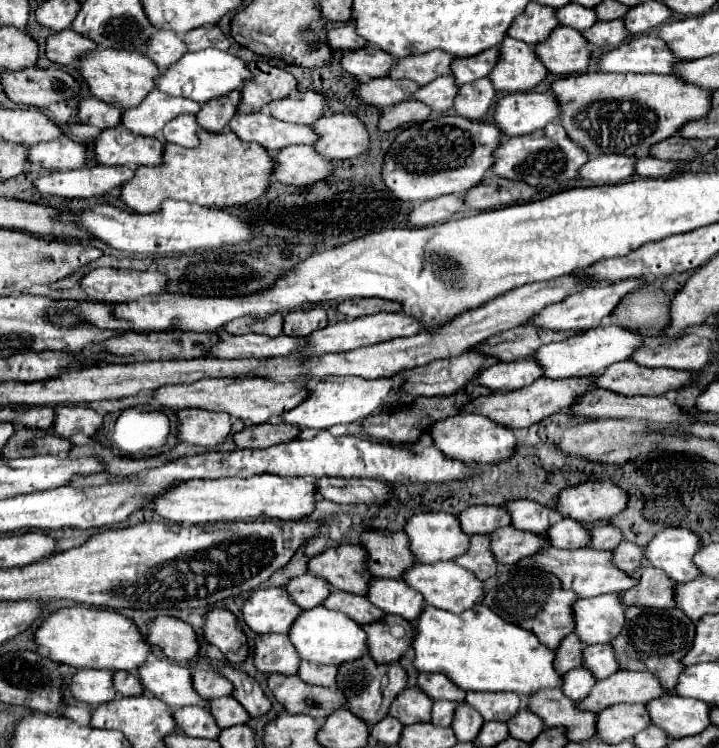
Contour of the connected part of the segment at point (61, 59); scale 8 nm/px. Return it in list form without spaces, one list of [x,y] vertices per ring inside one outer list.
[[[62,30],[58,34],[52,34],[48,40],[46,40],[46,56],[56,62],[56,64],[62,64],[62,66],[68,66],[68,64],[74,64],[80,60],[82,54],[94,50],[96,44],[92,44],[92,40],[80,36],[78,32],[74,30]]]

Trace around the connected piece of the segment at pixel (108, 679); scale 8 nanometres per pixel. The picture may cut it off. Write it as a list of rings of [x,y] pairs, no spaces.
[[[78,670],[72,678],[70,690],[74,698],[88,702],[90,706],[98,706],[102,702],[110,702],[118,696],[112,686],[112,670]]]

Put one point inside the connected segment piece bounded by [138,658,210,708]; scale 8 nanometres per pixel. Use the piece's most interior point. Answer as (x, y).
(161, 678)

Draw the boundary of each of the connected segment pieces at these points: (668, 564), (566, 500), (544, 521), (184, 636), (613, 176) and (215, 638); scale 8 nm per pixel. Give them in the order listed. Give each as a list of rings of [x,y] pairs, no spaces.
[[[666,528],[664,532],[656,534],[654,540],[644,548],[644,558],[654,568],[664,570],[672,580],[690,582],[696,576],[700,576],[700,570],[694,564],[694,552],[698,552],[700,548],[702,548],[702,540],[692,530],[688,530],[688,528]]]
[[[584,482],[560,494],[560,512],[582,524],[610,522],[616,512],[624,512],[628,494],[614,482]]]
[[[516,500],[516,502],[510,502],[506,508],[512,516],[512,526],[516,526],[520,530],[542,534],[544,528],[548,528],[548,524],[550,524],[550,518],[548,518],[550,510],[538,502]]]
[[[158,616],[156,620],[152,620],[152,626],[148,630],[148,642],[160,646],[162,652],[178,664],[196,658],[200,648],[198,636],[192,626],[170,616]]]
[[[600,154],[592,156],[580,170],[580,176],[584,180],[596,182],[596,184],[618,184],[632,178],[636,160],[640,156],[628,156],[628,154]]]
[[[214,608],[206,614],[204,638],[218,646],[232,664],[242,664],[248,658],[246,634],[238,626],[236,616],[226,608]]]

